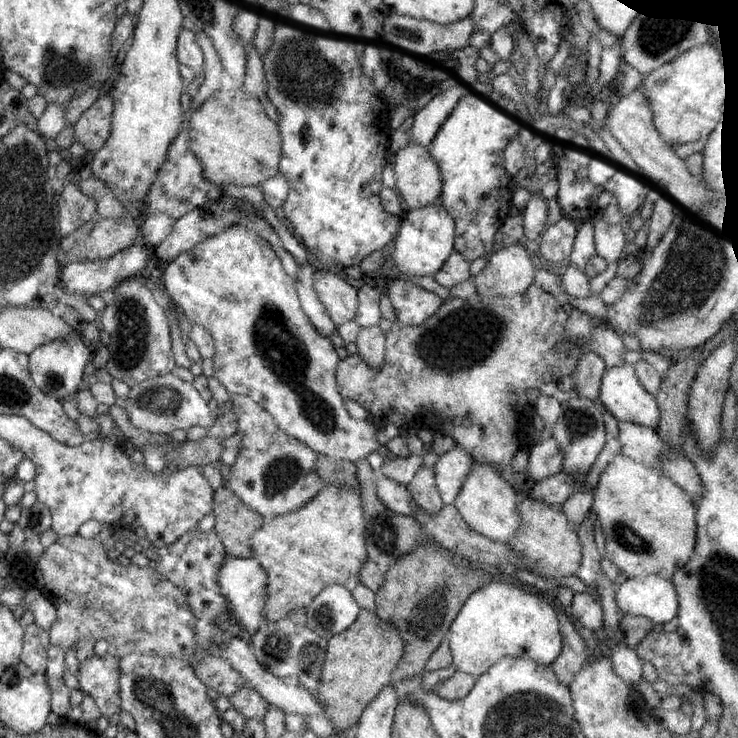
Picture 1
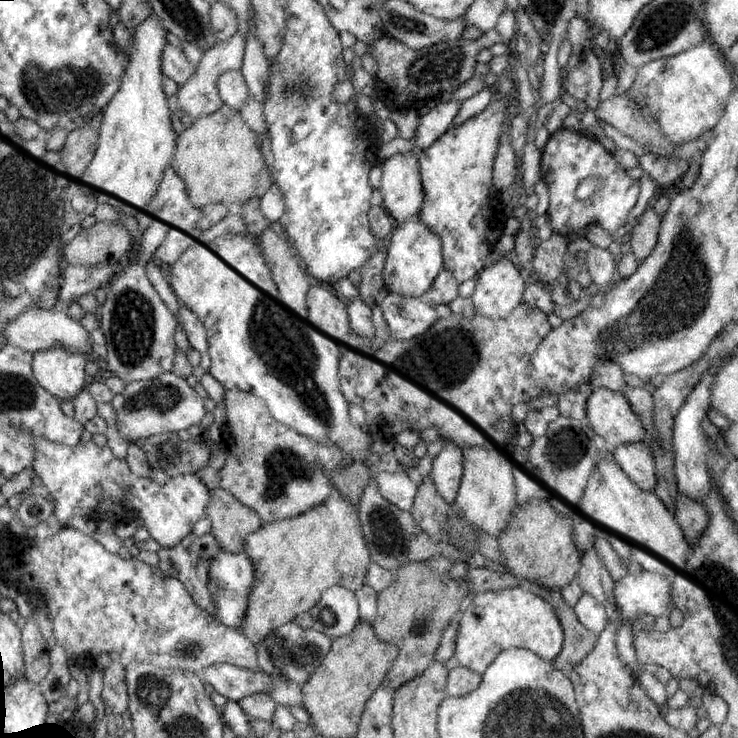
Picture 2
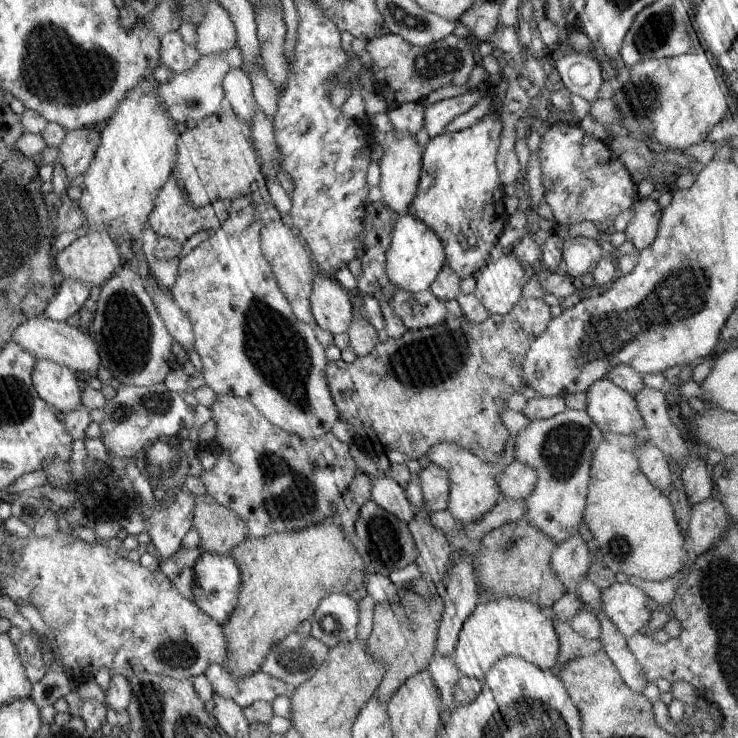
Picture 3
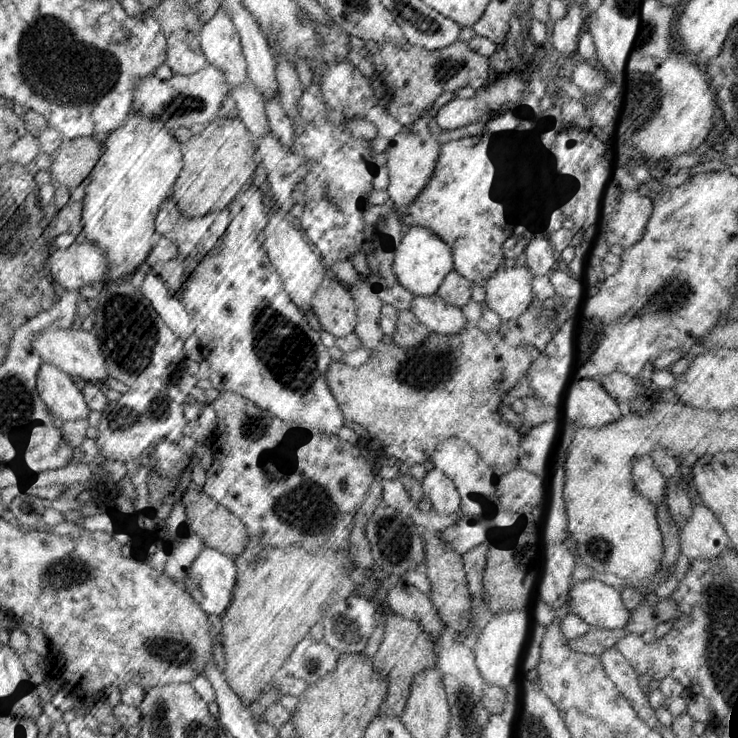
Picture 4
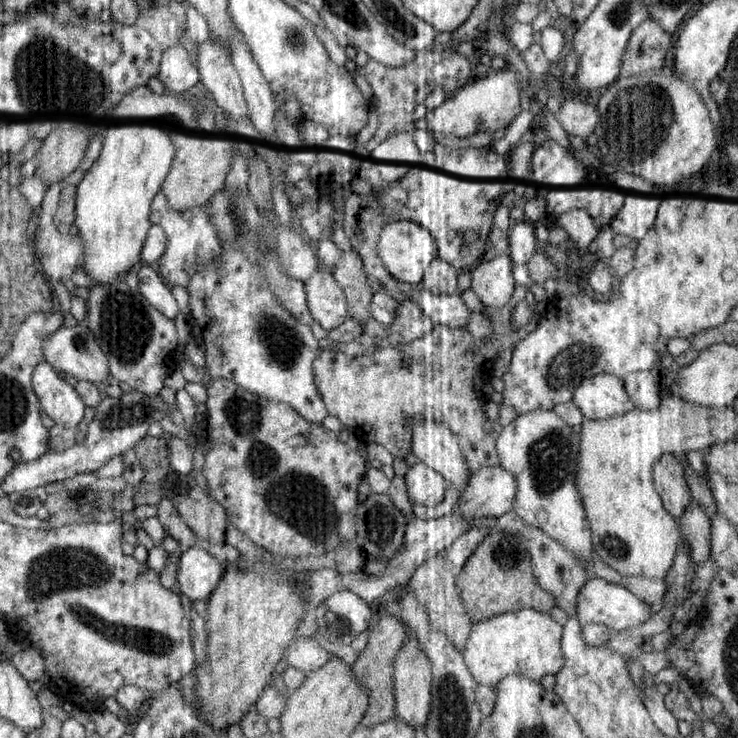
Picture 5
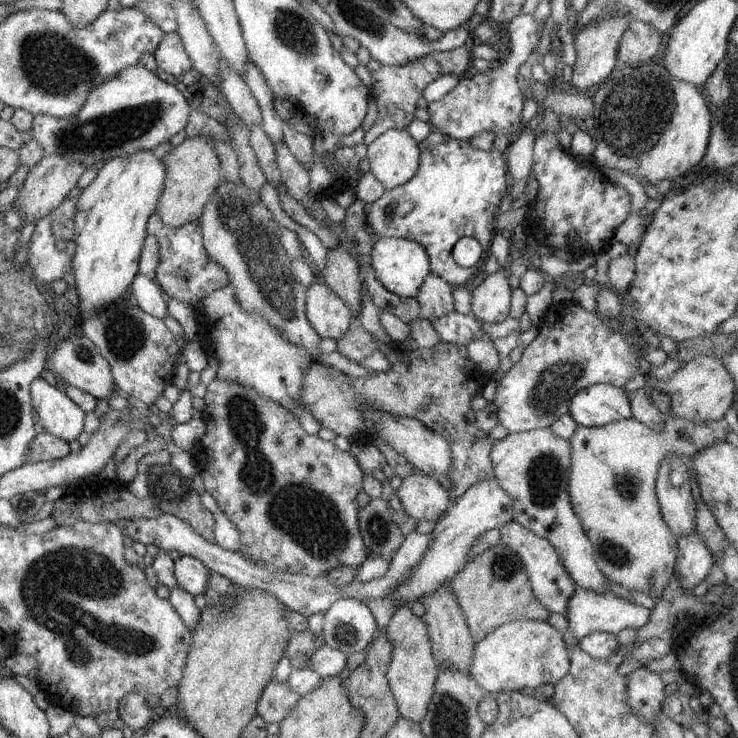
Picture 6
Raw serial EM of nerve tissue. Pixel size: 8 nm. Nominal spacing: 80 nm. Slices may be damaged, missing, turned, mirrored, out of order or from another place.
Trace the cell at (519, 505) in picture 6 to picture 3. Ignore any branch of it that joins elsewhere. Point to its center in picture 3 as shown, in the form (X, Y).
(561, 450)

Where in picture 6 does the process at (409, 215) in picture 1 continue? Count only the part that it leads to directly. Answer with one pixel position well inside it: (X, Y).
(402, 266)

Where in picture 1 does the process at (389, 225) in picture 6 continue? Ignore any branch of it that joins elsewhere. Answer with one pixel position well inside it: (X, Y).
(469, 148)

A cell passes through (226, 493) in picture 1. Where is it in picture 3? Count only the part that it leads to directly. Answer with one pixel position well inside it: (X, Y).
(220, 530)

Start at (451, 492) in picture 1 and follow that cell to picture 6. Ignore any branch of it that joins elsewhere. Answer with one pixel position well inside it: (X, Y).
(422, 497)

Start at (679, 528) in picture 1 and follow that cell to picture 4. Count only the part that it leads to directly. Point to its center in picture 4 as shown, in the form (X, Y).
(617, 532)

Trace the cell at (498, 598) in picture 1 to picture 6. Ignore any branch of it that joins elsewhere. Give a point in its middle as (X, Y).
(524, 655)

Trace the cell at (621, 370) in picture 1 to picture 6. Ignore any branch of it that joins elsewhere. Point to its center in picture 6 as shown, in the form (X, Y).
(599, 404)

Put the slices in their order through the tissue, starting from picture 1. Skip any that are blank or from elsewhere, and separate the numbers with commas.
1, 2, 3, 4, 5, 6

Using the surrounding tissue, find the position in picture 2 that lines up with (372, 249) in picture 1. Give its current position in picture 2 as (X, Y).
(364, 265)

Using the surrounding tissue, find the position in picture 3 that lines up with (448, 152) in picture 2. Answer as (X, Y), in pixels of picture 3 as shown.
(452, 147)

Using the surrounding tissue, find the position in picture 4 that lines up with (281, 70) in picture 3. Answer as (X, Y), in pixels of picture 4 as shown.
(289, 71)

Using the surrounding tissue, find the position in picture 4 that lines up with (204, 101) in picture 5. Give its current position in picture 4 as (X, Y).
(211, 86)

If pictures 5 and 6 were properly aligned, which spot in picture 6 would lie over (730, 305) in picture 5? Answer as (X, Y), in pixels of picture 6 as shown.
(729, 314)

